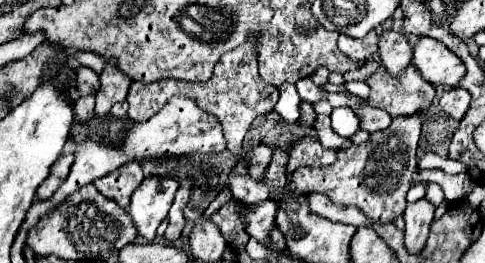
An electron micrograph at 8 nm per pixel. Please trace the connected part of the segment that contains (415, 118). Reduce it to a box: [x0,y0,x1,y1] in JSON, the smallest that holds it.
[282,114,420,224]

